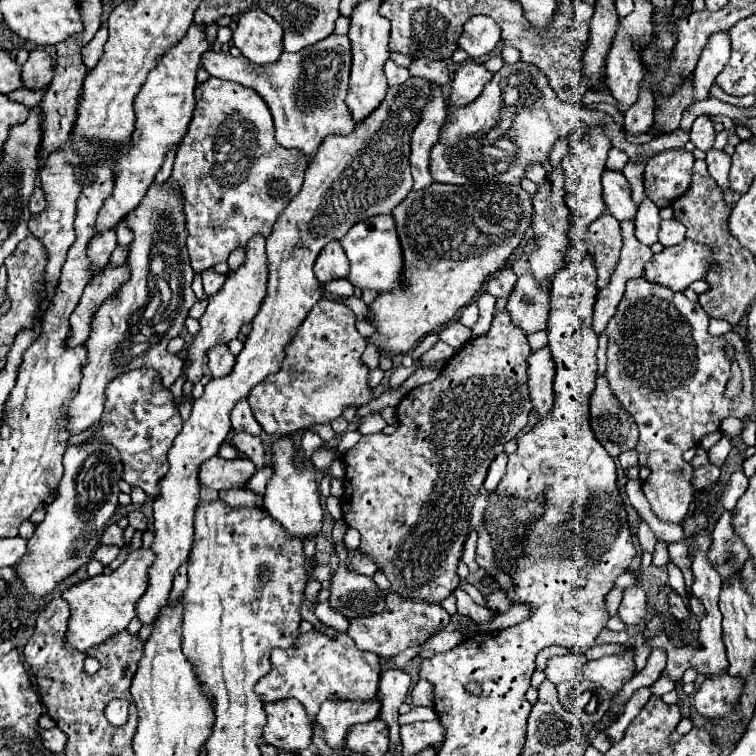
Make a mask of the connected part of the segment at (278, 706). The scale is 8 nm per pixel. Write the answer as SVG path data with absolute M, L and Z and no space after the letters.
M276 701L266 707L266 743L282 751L300 751L312 743L312 721L306 709L296 701Z

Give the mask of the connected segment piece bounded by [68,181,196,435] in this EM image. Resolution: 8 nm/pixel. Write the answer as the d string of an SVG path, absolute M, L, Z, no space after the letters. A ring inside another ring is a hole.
M170 181L150 185L140 205L132 209L122 219L122 223L126 223L126 227L134 235L126 259L130 279L124 281L94 315L94 329L90 333L90 339L86 341L88 363L84 367L78 395L68 407L72 435L84 431L100 419L106 399L106 385L116 375L132 369L150 367L162 375L166 389L180 377L182 359L170 355L166 351L166 345L170 343L170 339L180 335L188 311L196 303L194 291L190 289L194 271L190 267L186 249L188 229L184 227L182 189L172 185Z

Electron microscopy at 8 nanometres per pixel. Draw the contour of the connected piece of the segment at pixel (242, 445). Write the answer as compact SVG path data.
M234 431L230 443L232 443L234 449L238 449L242 455L246 455L256 467L262 467L264 465L264 449L262 449L260 437L250 435L250 433Z

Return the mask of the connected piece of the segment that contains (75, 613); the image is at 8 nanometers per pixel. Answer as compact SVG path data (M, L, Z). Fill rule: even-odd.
M136 549L128 555L128 559L114 571L90 577L78 585L72 585L62 593L62 599L70 605L68 631L64 637L64 647L70 651L88 651L94 645L102 645L112 635L126 629L126 625L134 619L134 605L140 595L146 591L146 571L152 563L150 549Z

